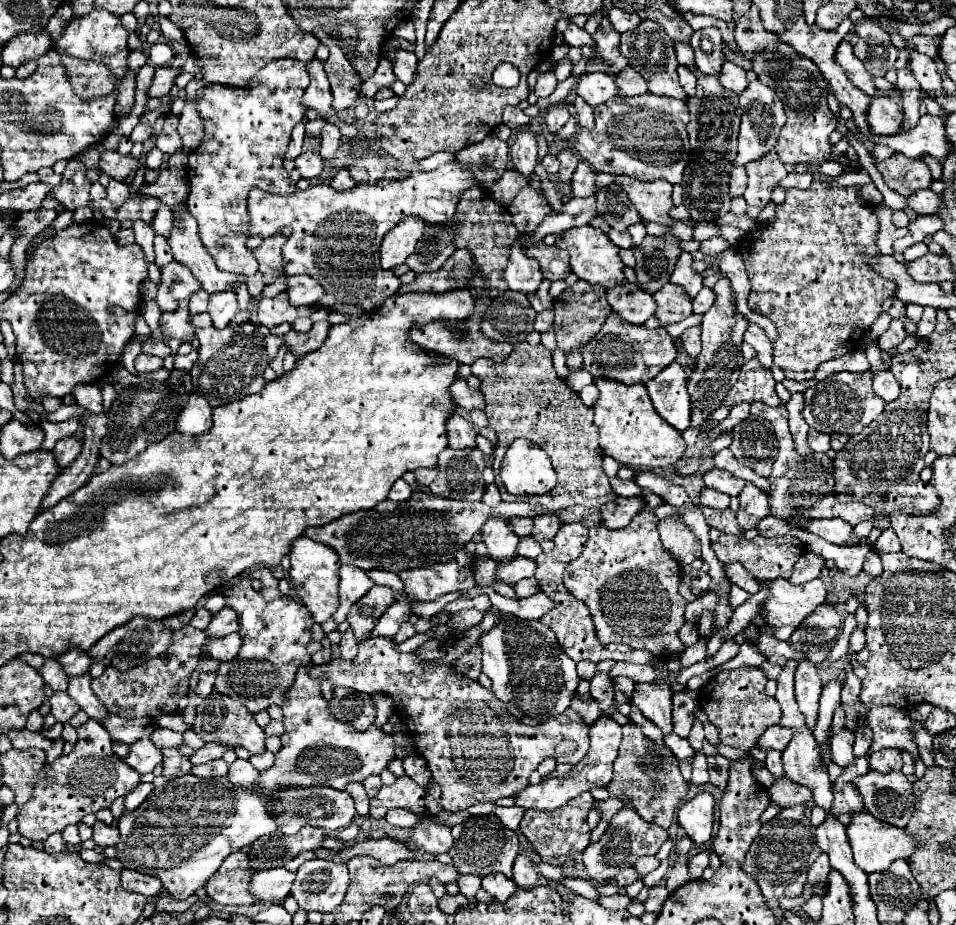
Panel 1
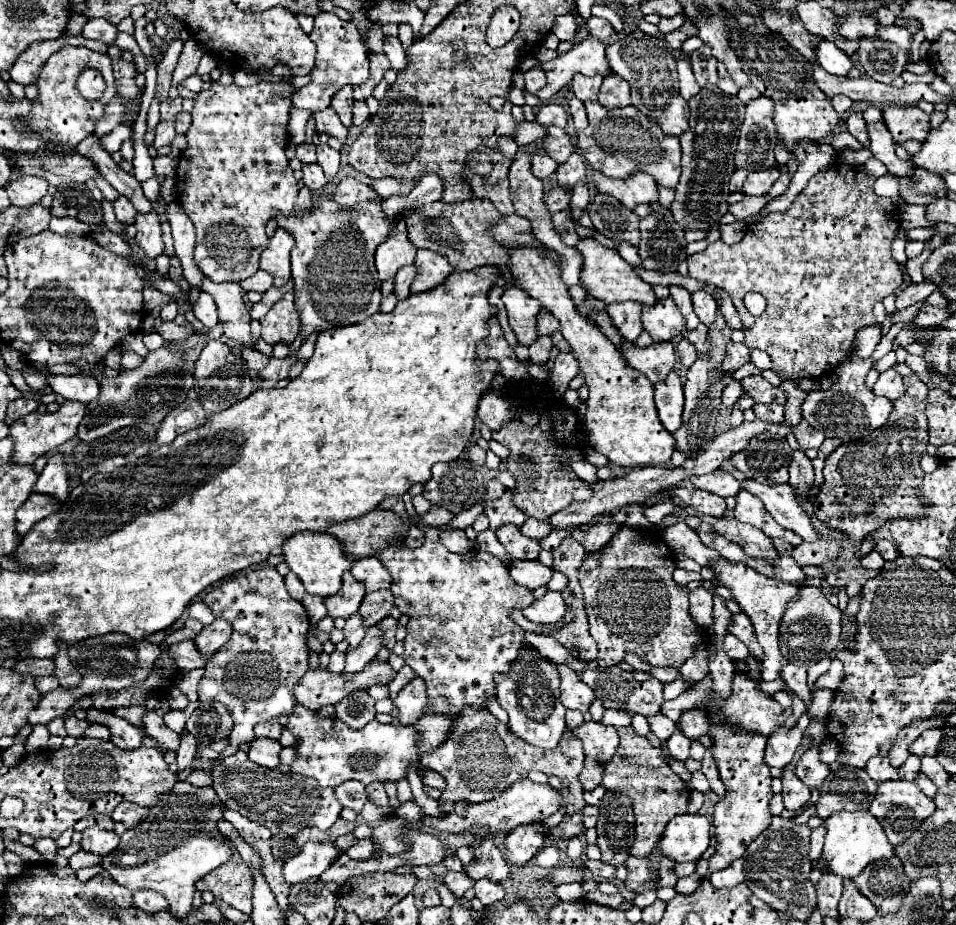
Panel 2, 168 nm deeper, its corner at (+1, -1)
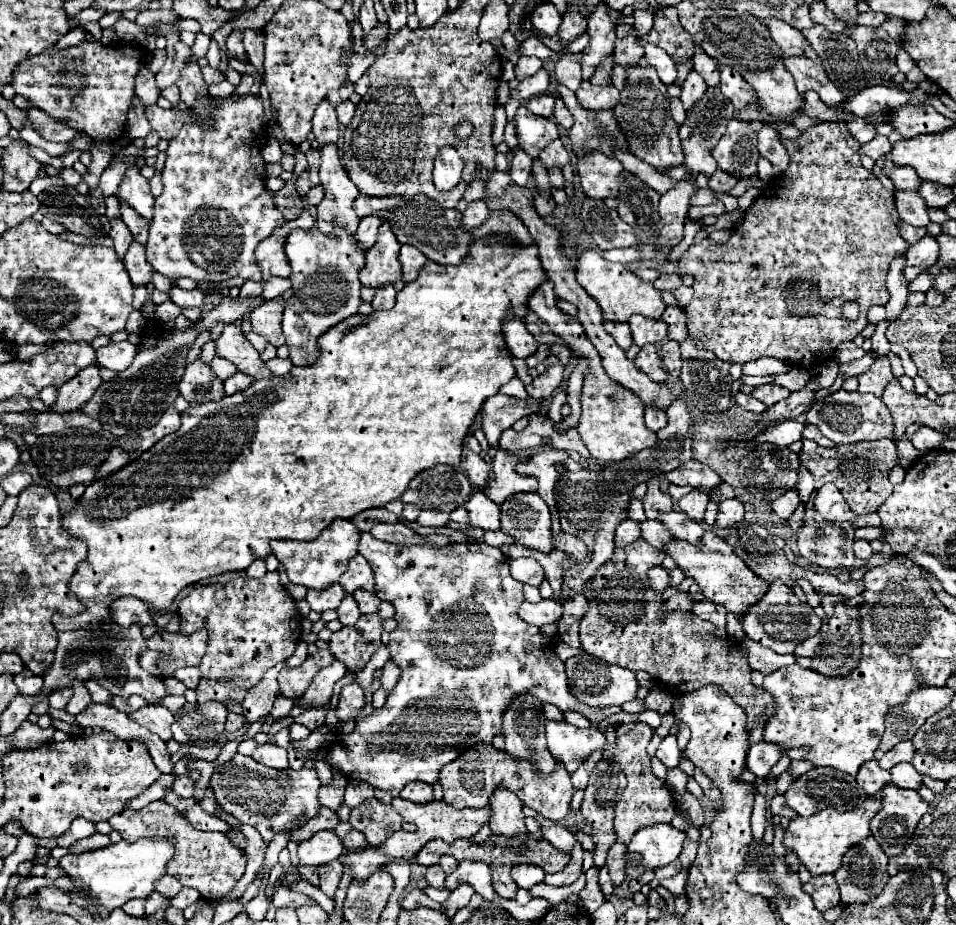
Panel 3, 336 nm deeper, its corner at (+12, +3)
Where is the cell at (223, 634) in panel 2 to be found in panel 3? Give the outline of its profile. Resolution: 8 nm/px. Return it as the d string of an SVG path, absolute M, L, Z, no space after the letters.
M198 630L192 636L172 634L172 650L168 654L162 654L158 660L158 670L162 670L162 678L174 676L174 672L184 666L200 666L206 650L206 638L208 634L204 634L204 630Z

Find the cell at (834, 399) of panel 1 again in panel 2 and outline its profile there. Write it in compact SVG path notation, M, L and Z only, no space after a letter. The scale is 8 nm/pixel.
M922 300L901 312L894 313L891 316L892 326L889 332L876 346L871 358L861 360L857 356L849 356L839 366L839 380L829 390L813 390L813 392L809 392L805 396L805 400L801 404L801 416L803 416L803 420L809 422L811 428L823 432L827 438L839 438L843 442L851 442L851 440L863 438L867 430L875 430L875 428L879 428L879 426L883 426L887 422L889 412L893 408L893 402L887 400L887 398L875 396L873 390L867 388L865 378L867 378L867 372L871 370L873 362L892 350L897 334L905 327L905 324L908 324L916 317L919 309L925 306L925 304L927 304L927 301Z

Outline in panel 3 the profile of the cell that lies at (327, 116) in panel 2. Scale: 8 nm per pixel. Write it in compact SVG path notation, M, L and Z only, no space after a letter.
M322 146L322 160L320 160L320 184L324 188L324 200L318 204L318 218L316 228L322 234L330 234L332 228L340 226L348 234L354 234L358 230L356 214L352 210L346 210L352 206L356 196L360 194L356 184L348 178L336 146Z

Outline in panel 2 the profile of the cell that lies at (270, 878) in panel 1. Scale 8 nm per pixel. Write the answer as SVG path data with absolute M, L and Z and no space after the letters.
M307 842L297 856L283 864L283 878L287 884L297 884L309 878L321 876L321 872L331 864L331 858L337 858L341 852L333 844L313 844Z

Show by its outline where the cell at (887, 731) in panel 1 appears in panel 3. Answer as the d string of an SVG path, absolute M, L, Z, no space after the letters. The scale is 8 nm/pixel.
M896 764L892 770L892 784L898 788L912 788L918 790L922 786L922 776L912 770L912 764Z

